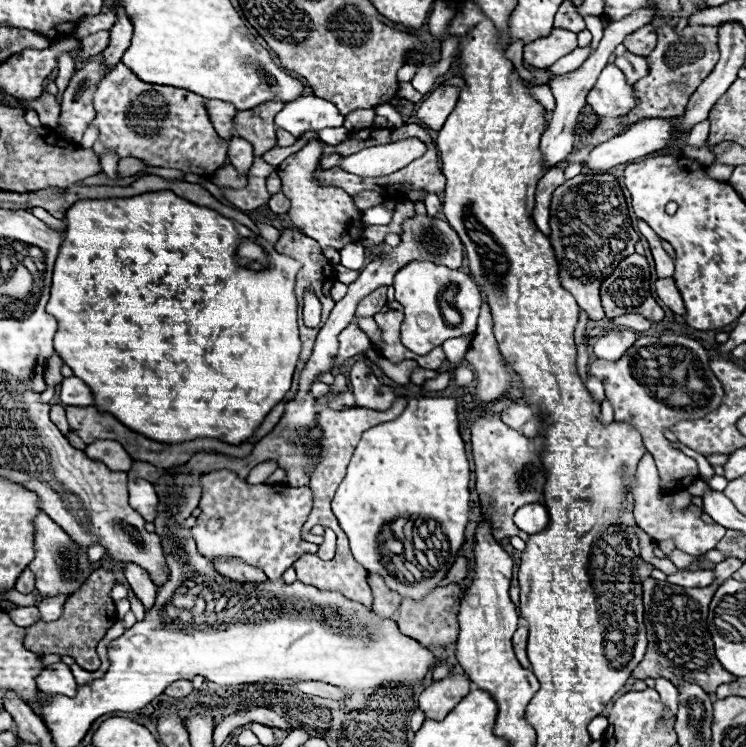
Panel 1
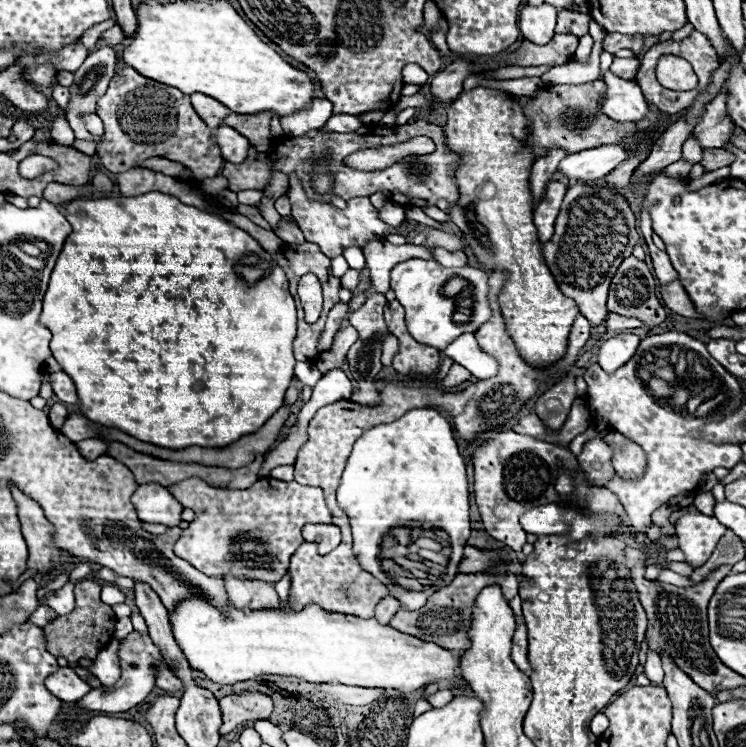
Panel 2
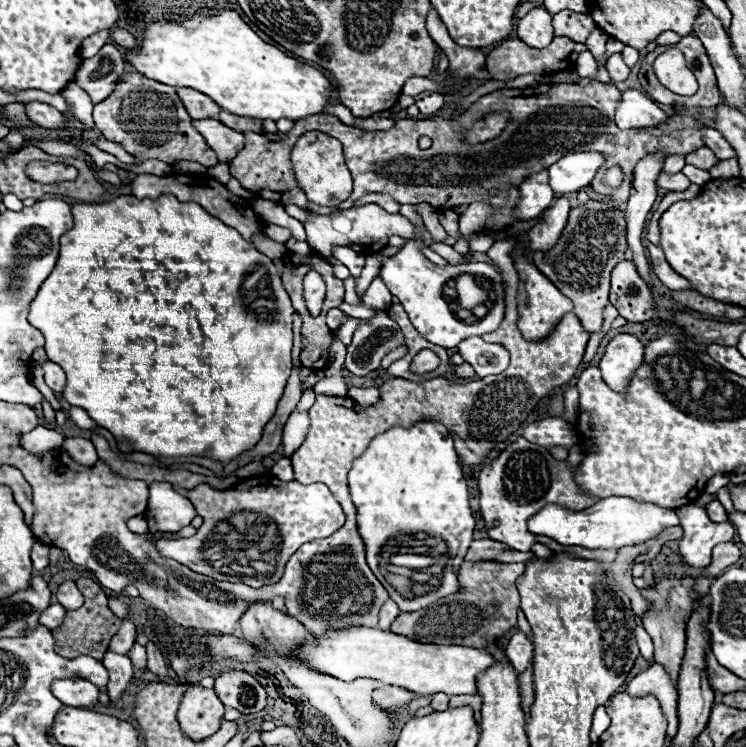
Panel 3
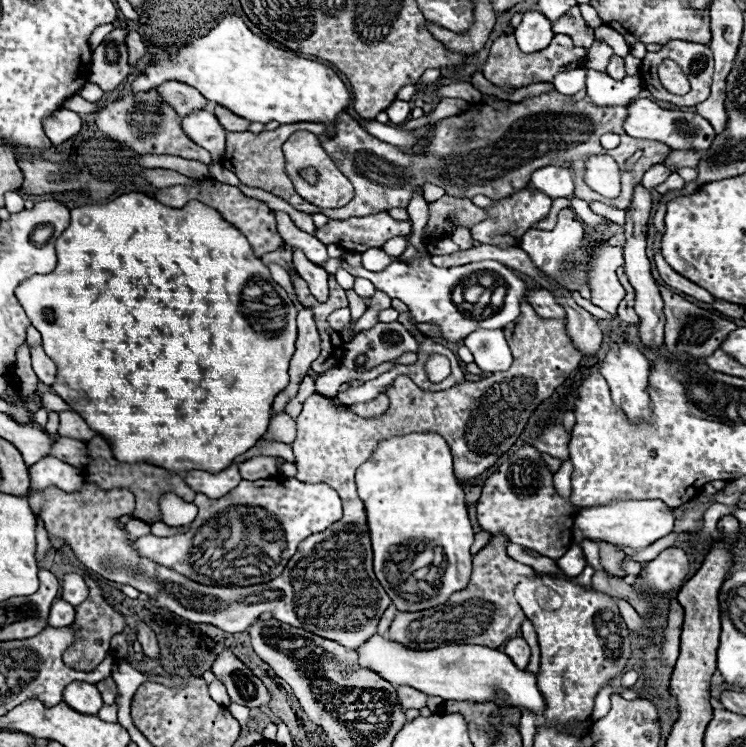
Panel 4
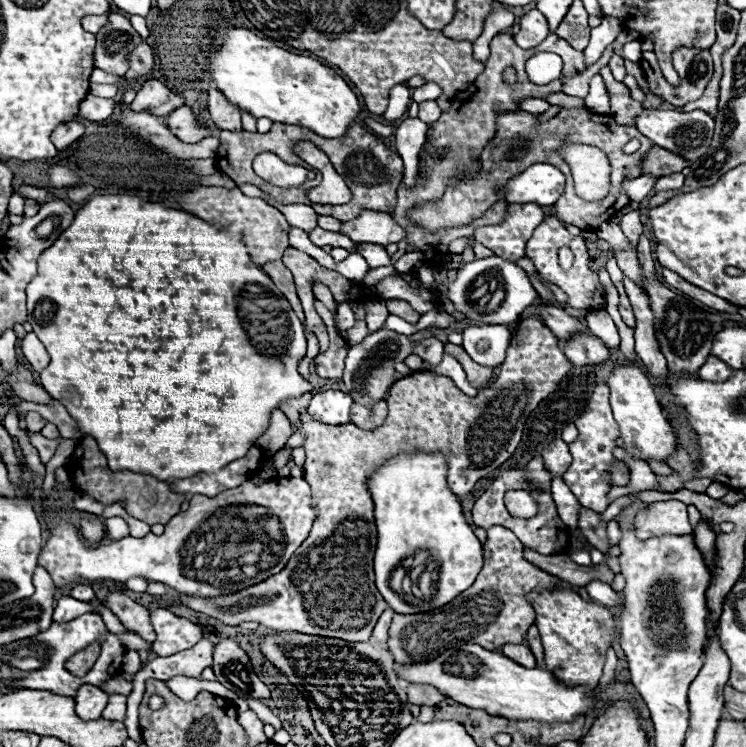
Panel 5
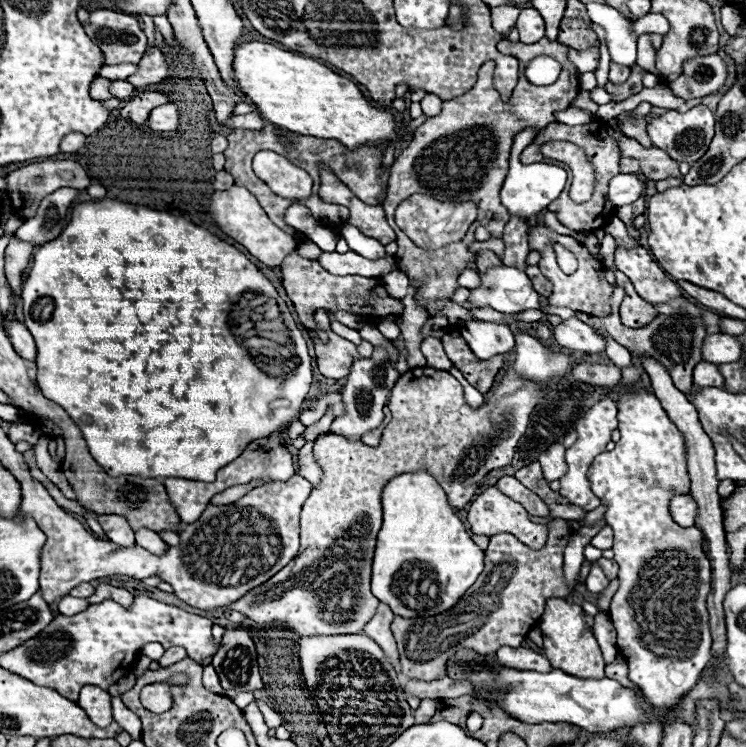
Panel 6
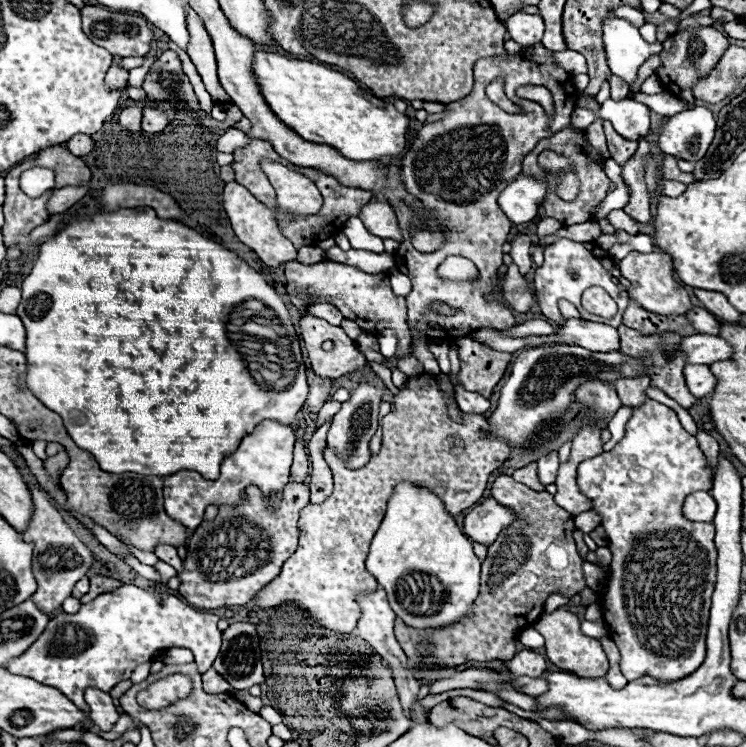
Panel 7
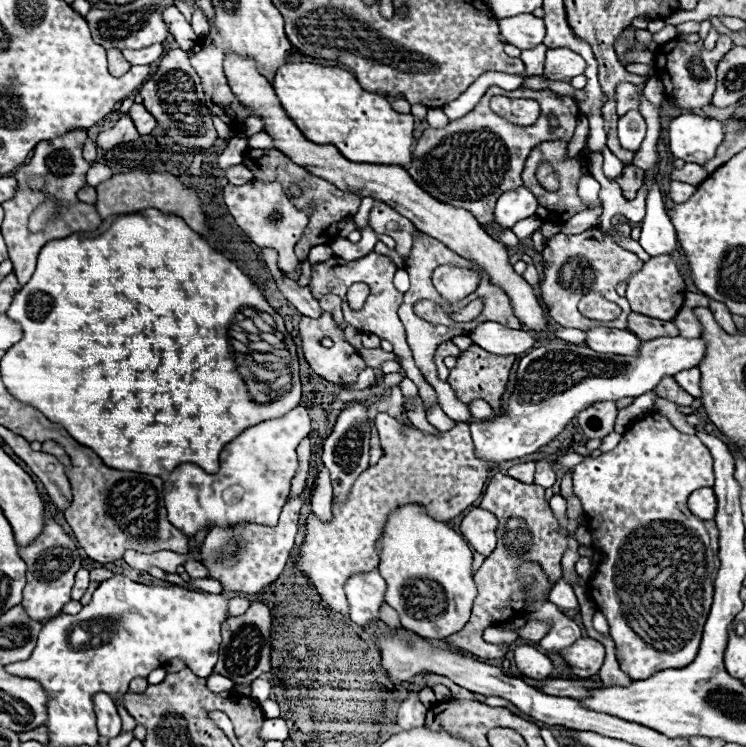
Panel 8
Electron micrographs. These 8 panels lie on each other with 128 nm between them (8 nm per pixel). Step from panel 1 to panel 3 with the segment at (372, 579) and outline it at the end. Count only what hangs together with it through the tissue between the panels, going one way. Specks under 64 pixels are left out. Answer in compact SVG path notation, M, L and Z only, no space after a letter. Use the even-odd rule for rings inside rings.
M388 600L388 602L382 606L382 610L380 610L380 622L378 622L378 628L388 630L388 628L390 628L390 624L394 622L394 618L396 618L398 614L400 614L400 610L398 610L396 602Z

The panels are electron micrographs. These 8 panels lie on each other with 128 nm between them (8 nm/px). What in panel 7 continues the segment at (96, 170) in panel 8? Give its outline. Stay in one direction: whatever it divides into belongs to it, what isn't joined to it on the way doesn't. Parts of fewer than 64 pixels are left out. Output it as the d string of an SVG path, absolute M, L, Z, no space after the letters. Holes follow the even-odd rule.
M66 186L66 188L60 188L52 194L50 198L50 204L48 204L48 210L50 214L56 214L56 212L64 212L68 210L72 204L76 204L84 194L88 194L90 186Z

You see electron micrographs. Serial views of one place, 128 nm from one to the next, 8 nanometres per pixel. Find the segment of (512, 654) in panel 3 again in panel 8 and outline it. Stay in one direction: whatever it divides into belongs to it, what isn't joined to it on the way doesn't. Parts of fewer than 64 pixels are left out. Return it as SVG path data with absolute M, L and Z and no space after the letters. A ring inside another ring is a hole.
M528 644L518 646L514 650L514 662L526 678L532 678L538 682L544 682L552 672L550 658L546 654L542 654L540 650L536 650L534 646L528 646Z

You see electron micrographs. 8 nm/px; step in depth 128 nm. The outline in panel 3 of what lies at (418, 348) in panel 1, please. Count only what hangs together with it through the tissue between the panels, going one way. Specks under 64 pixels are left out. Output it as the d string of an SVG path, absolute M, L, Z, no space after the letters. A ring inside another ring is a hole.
M410 204L410 206L402 206L400 208L400 214L406 216L412 224L414 224L414 238L410 238L406 242L406 246L386 258L386 262L382 264L382 270L380 270L380 278L384 280L384 284L388 286L388 290L400 298L400 304L406 308L412 324L418 328L418 332L432 344L438 344L442 348L456 348L466 336L482 336L482 334L488 334L488 332L494 332L502 320L504 320L504 310L506 310L506 304L504 304L504 282L502 282L502 276L498 272L496 266L488 264L488 262L470 262L470 264L458 264L458 266L436 266L432 264L424 254L422 254L422 248L426 246L424 240L422 240L422 232L424 232L424 220L422 216L416 212L416 206ZM460 274L472 274L472 276L484 276L484 282L492 282L492 288L494 292L498 294L498 300L494 302L494 306L490 308L490 312L484 316L484 320L480 322L474 322L474 324L466 324L464 320L460 320L450 304L444 300L444 286L446 282L454 280L456 276Z

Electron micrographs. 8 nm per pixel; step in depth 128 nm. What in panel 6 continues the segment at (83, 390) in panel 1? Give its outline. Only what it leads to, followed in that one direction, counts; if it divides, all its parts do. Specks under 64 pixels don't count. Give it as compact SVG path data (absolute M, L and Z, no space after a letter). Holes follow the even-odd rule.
M8 320L6 322L6 334L14 346L14 350L26 358L26 360L36 360L36 344L34 344L34 338L32 334L28 332L28 328L18 322L18 320Z

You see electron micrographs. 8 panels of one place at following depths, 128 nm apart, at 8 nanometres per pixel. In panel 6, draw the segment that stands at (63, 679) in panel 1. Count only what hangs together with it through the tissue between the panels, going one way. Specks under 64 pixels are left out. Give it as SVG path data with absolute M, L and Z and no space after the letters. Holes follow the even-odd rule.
M84 686L80 690L80 700L78 700L78 706L86 710L86 714L90 716L90 720L100 726L100 728L106 728L114 722L112 718L112 696L102 690L102 688L96 688L96 686Z

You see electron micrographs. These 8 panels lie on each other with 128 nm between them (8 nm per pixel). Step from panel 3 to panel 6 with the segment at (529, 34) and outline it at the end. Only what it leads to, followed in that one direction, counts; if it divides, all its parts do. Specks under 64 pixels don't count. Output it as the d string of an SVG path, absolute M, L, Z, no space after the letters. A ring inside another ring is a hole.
M526 8L520 12L516 28L520 32L520 42L534 44L544 38L544 20L534 8Z

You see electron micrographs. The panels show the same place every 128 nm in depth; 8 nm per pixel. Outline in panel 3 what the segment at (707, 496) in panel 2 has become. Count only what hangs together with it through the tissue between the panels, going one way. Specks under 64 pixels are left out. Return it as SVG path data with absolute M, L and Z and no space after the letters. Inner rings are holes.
M712 500L712 502L706 506L706 510L708 510L708 514L710 514L710 518L712 518L714 522L728 522L728 514L726 514L724 506L722 506L718 500Z

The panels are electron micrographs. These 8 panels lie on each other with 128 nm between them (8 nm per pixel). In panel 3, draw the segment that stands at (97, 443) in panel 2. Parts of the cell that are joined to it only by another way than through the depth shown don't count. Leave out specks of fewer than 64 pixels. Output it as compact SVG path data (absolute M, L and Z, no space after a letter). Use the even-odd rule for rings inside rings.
M66 438L64 444L62 444L62 450L68 456L72 456L74 462L84 464L84 466L92 466L92 464L98 462L94 444L90 440L86 440L86 438Z

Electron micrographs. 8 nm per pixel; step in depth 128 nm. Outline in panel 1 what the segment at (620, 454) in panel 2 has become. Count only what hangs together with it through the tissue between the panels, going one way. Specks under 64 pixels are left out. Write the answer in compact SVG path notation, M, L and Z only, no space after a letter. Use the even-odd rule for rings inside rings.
M648 452L638 462L638 468L636 468L636 474L634 474L634 486L630 486L630 494L634 496L634 510L632 512L634 512L634 518L636 518L638 526L646 534L650 534L656 542L666 540L666 538L674 538L676 548L690 554L690 556L700 556L700 554L706 554L706 552L714 550L716 544L720 542L720 538L726 532L726 528L722 528L720 524L704 522L700 518L702 510L698 506L690 506L690 508L684 508L684 510L672 510L672 506L670 506L672 492L660 490L654 458Z

